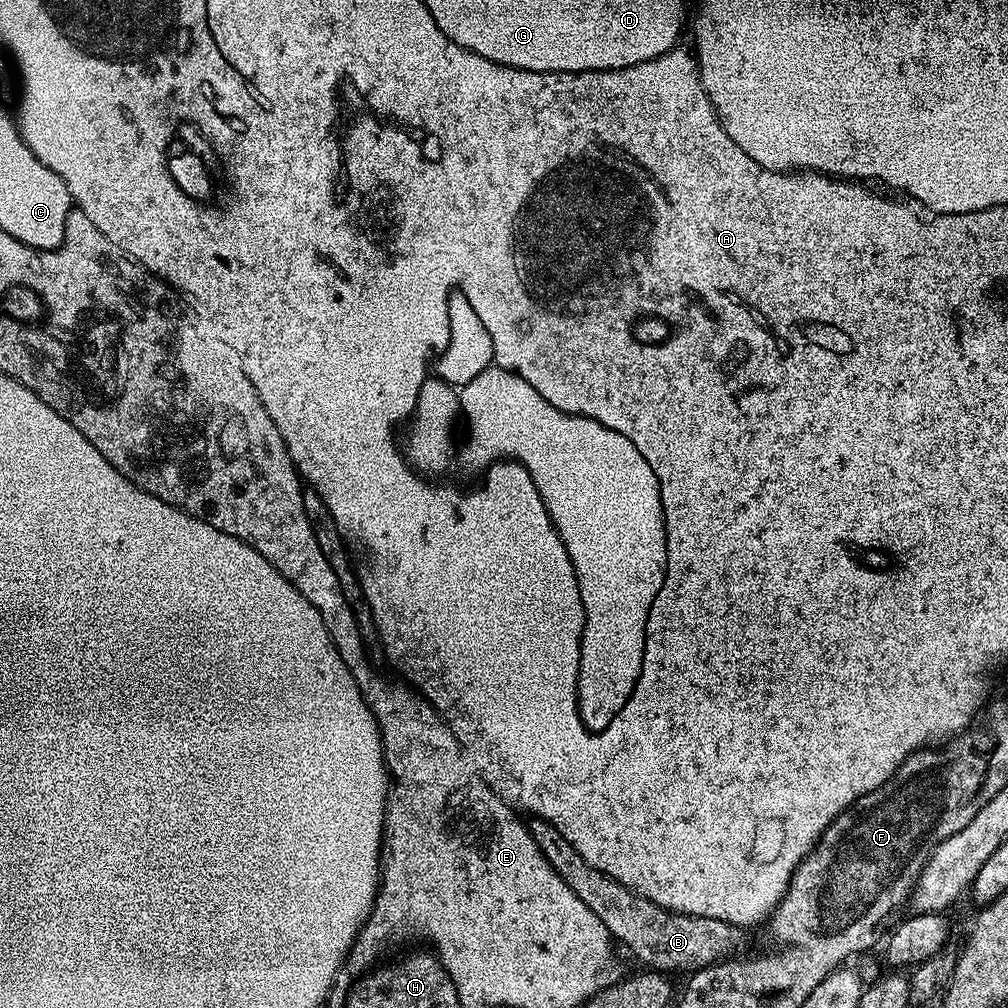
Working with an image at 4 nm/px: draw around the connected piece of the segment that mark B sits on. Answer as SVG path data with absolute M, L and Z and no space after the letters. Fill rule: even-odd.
M532 818L527 821L528 832L534 838L539 848L557 864L560 872L568 875L569 882L574 882L574 887L582 890L585 898L590 898L593 906L598 906L606 919L612 923L614 930L618 930L625 938L630 938L633 946L638 946L638 951L651 960L656 960L661 970L668 968L688 968L687 970L699 970L715 963L732 944L733 925L715 920L714 918L702 918L691 916L685 912L670 912L667 908L658 906L645 896L632 892L625 884L610 878L602 870L596 870L558 834L558 830L548 820Z

